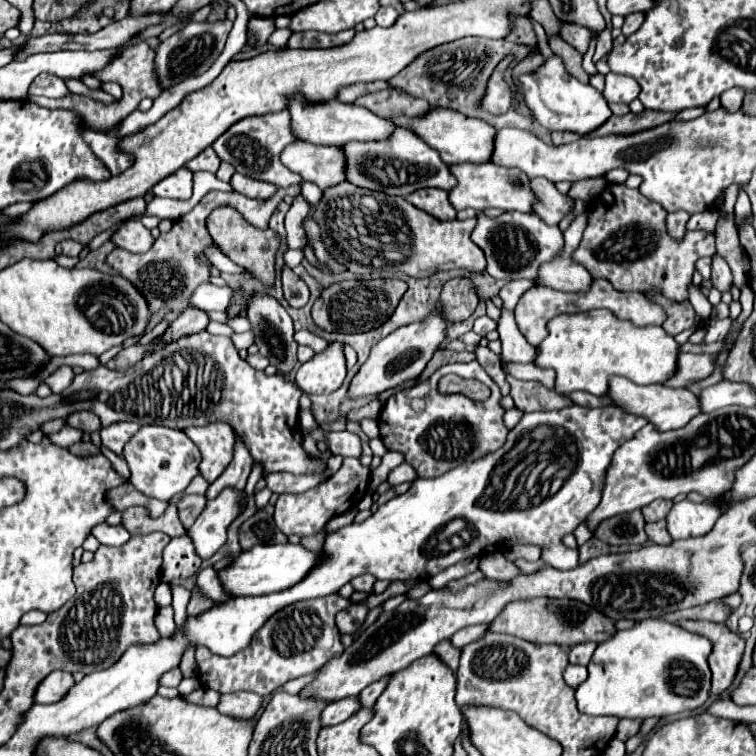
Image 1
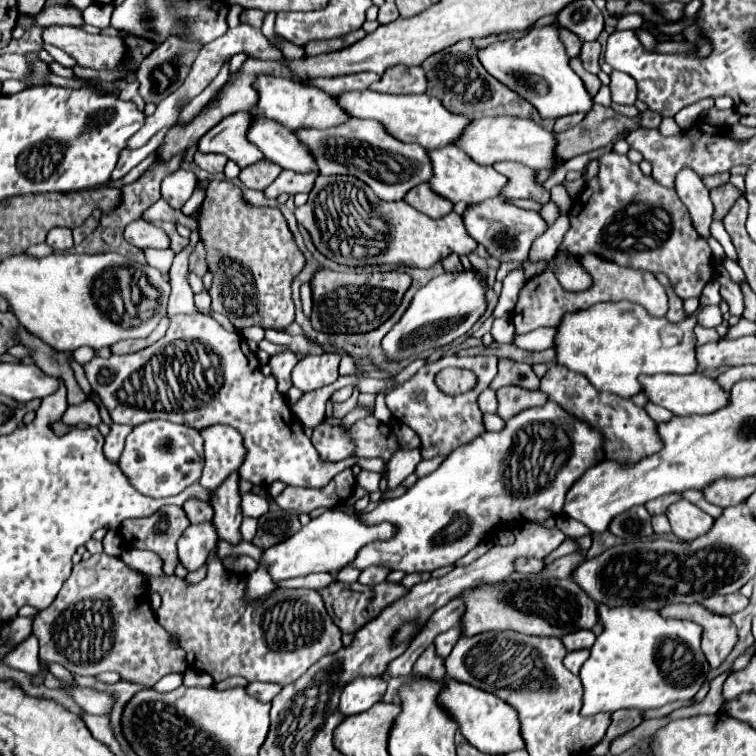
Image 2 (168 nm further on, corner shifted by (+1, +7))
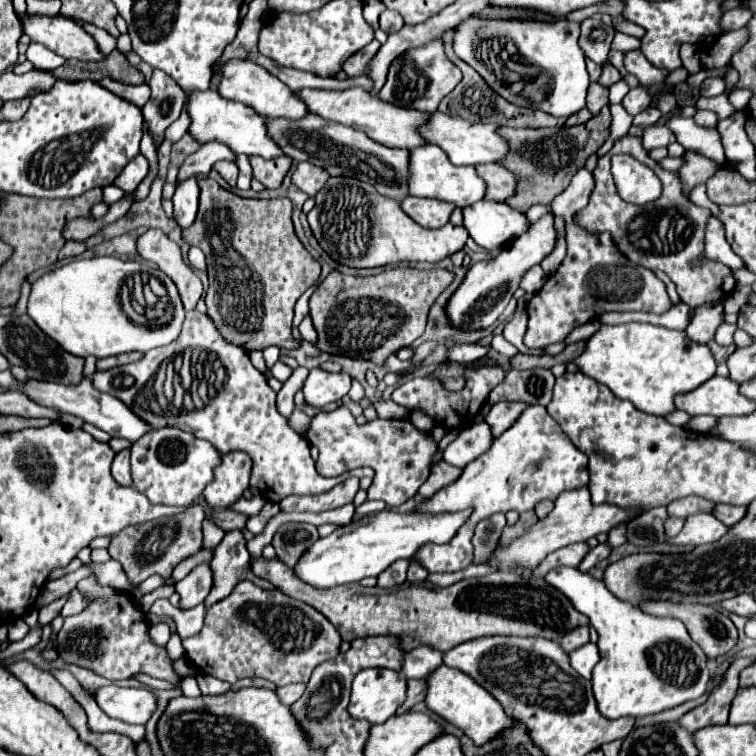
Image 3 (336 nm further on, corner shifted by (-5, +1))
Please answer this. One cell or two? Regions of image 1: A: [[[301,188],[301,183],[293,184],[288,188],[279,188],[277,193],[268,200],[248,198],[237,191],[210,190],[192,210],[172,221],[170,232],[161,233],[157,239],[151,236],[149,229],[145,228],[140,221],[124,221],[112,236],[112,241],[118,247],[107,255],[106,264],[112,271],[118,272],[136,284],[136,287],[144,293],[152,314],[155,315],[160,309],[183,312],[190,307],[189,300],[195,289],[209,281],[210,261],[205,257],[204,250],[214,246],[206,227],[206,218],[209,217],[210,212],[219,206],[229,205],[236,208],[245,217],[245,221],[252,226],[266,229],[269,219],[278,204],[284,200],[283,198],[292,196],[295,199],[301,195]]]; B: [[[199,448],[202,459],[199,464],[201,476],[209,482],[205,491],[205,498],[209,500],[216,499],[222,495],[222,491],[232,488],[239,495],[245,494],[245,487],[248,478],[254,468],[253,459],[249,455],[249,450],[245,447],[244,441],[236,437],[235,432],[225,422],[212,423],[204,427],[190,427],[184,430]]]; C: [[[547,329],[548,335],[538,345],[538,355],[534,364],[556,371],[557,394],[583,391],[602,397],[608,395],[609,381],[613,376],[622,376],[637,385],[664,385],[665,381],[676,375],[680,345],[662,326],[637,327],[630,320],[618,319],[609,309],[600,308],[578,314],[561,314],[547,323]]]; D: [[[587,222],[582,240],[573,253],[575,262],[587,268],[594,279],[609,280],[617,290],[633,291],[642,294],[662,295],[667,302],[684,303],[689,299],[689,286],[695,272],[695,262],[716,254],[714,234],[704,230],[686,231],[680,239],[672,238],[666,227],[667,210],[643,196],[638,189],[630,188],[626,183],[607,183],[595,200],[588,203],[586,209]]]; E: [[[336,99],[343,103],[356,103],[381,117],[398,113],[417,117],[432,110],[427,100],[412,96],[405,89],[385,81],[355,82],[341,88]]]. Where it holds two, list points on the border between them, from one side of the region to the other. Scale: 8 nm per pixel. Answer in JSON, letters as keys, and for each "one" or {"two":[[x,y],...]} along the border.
{"A":{"two":[[156,239],[148,249],[138,253],[117,247]]},"B":{"two":[[236,437],[231,461],[209,484]]},"C":"one","D":"one","E":{"two":[[389,85],[376,91],[364,93],[355,102]]}}

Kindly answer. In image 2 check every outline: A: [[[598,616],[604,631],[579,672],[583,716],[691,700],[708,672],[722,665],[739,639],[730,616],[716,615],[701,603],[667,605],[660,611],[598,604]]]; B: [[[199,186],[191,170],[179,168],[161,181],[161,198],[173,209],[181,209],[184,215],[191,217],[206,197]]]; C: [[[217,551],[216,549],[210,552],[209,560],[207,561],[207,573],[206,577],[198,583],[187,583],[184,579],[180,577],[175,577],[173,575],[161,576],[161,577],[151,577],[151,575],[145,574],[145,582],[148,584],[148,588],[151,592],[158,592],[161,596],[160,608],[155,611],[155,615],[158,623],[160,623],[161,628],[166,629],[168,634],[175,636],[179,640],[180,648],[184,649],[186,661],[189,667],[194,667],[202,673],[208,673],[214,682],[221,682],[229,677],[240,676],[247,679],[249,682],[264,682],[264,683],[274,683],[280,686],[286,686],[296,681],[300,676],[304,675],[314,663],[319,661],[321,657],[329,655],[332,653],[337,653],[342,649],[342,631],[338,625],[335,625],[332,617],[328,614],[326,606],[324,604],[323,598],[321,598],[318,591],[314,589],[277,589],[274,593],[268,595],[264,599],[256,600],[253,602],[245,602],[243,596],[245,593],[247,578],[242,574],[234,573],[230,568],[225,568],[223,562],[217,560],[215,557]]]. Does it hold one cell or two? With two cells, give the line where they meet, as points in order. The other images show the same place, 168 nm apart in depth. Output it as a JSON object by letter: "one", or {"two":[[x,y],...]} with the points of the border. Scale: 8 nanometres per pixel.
{"A":{"two":[[659,611],[665,617],[691,620],[702,629],[700,647],[711,668]]},"B":{"two":[[197,182],[192,194],[180,208]]},"C":"one"}

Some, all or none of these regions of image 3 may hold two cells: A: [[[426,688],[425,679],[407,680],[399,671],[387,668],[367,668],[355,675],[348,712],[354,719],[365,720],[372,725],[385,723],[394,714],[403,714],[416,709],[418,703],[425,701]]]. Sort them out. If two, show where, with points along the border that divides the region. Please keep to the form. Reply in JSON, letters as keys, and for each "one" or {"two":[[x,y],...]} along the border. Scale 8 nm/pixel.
{"A":{"two":[[407,680],[406,697],[398,708],[398,712]]}}

